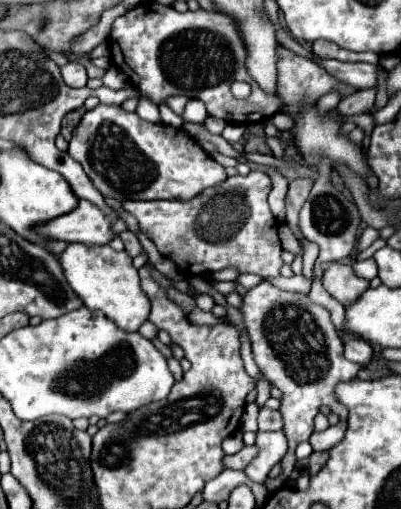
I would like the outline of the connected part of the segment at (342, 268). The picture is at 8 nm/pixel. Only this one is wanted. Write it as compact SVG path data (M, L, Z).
M330 263L328 269L324 271L322 285L336 301L340 301L344 307L348 307L354 303L354 299L358 299L368 289L370 283L366 279L356 277L350 265Z

